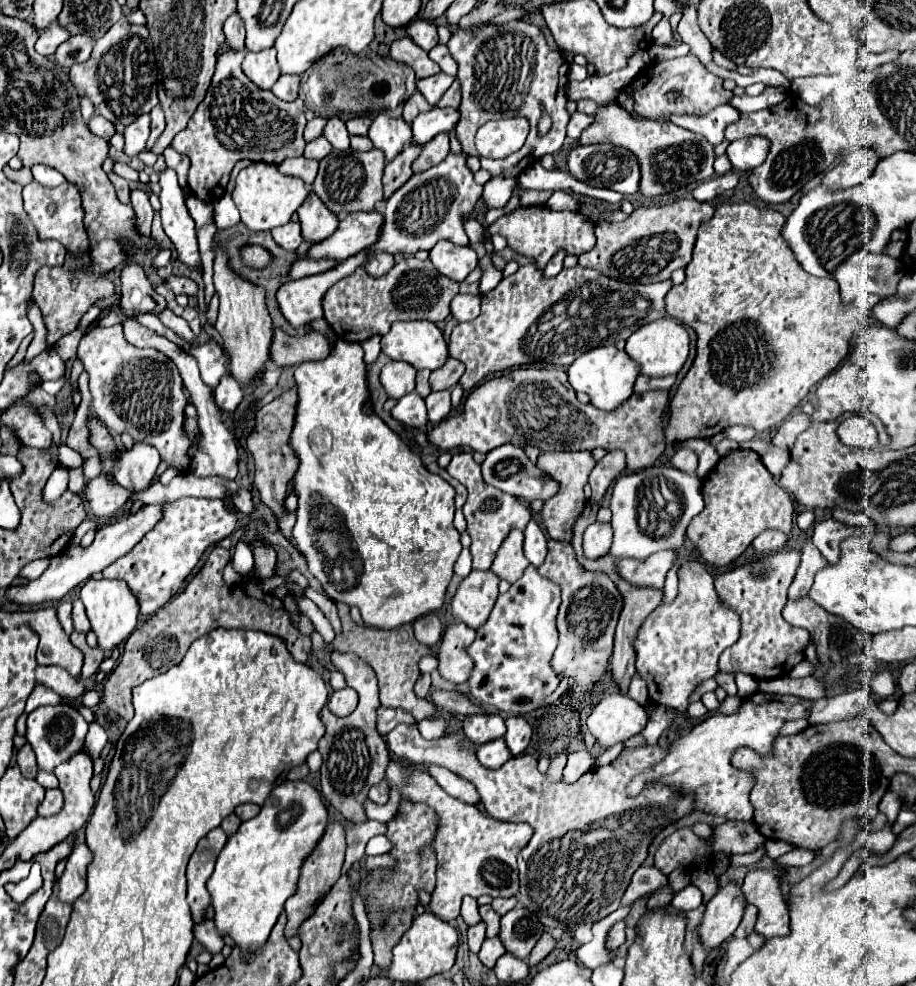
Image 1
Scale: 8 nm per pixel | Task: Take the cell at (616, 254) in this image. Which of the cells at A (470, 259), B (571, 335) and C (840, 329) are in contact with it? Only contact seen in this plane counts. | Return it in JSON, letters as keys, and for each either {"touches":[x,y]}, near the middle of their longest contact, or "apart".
{"A":"apart","B":{"touches":[619,279]},"C":{"touches":[696,238]}}

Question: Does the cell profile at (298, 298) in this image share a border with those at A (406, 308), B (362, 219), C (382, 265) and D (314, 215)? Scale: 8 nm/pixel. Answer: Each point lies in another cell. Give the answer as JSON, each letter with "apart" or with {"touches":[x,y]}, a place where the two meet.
{"A":{"touches":[330,287]},"B":{"touches":[356,253]},"C":{"touches":[366,258]},"D":"apart"}

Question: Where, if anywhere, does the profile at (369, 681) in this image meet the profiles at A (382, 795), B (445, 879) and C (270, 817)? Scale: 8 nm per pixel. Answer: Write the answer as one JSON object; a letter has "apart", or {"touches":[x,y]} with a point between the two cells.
{"A":{"touches":[372,786]},"B":{"touches":[386,768]},"C":{"touches":[322,796]}}

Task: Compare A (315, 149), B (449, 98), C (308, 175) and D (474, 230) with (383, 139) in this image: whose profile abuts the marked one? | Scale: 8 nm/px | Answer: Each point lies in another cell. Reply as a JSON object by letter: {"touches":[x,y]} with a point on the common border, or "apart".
{"A":"apart","B":"apart","C":"apart","D":"apart"}

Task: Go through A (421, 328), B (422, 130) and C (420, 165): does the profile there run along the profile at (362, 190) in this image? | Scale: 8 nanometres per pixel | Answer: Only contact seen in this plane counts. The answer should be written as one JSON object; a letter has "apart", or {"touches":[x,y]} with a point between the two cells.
{"A":"apart","B":"apart","C":"apart"}

